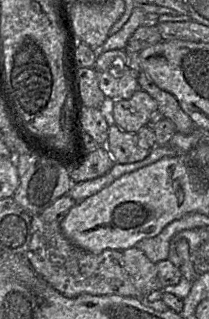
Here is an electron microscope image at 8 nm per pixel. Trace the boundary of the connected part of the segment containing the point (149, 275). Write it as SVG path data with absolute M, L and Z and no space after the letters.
M32 215L31 229L31 241L25 259L40 278L63 296L118 295L146 299L152 291L161 290L156 265L134 247L92 254L71 242L62 233L60 224L45 223L39 215Z

